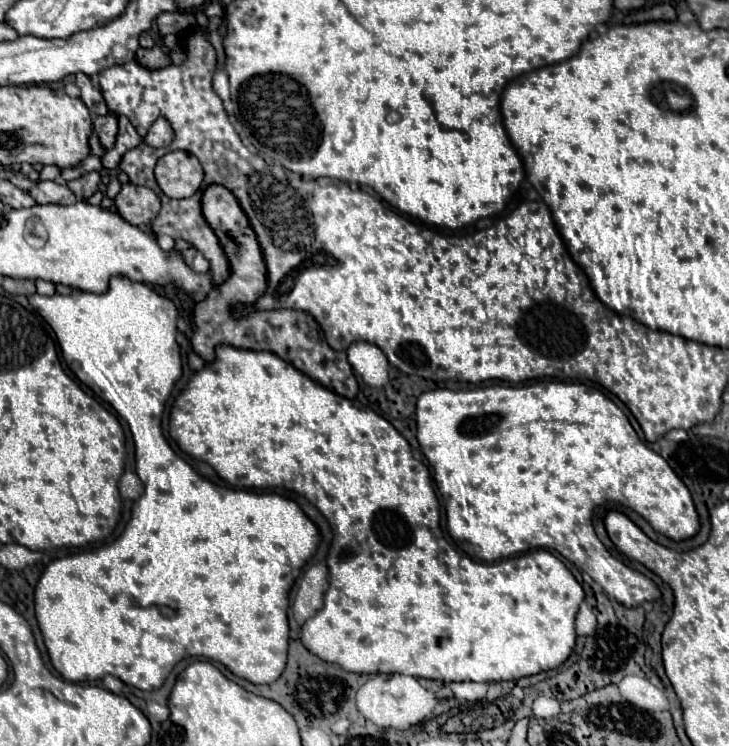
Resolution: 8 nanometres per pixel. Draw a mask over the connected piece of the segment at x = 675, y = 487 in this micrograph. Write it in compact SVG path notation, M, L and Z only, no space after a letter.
M537 382L531 386L497 384L457 392L437 388L421 394L417 400L417 440L433 466L435 484L445 500L449 534L463 552L475 560L493 562L533 548L557 550L601 584L611 600L635 608L641 602L659 600L661 592L653 580L623 566L623 562L617 562L617 558L601 546L591 526L595 506L613 501L631 508L641 514L655 532L677 542L695 536L699 530L697 510L687 486L671 466L635 434L627 416L613 400L593 386Z

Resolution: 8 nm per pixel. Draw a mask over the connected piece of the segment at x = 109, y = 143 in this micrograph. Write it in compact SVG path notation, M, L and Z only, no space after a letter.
M105 114L105 116L97 116L95 122L95 132L99 134L101 144L109 150L115 144L115 136L117 136L117 118L113 114Z

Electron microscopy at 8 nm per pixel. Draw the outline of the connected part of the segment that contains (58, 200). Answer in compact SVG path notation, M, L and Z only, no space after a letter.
M39 180L29 194L35 198L37 204L75 204L75 194L57 182L43 182Z

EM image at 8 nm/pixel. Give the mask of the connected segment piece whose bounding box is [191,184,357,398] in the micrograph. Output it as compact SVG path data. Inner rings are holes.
M211 184L203 190L201 196L201 208L207 224L213 228L215 236L219 238L229 262L231 262L231 276L227 282L223 282L219 288L209 292L209 296L195 306L195 334L191 338L193 350L205 360L215 360L215 348L219 344L229 344L243 350L267 350L283 358L285 362L291 362L295 368L299 368L303 374L311 376L315 382L323 384L325 388L339 392L339 396L355 398L357 394L357 380L353 376L353 368L347 362L345 352L333 350L321 330L317 330L317 322L297 310L255 310L255 302L265 294L267 276L265 276L265 262L259 248L259 242L253 234L253 230L247 224L247 216L241 210L237 198L219 184ZM235 304L243 304L249 308L245 316L235 318L231 314L231 308Z

